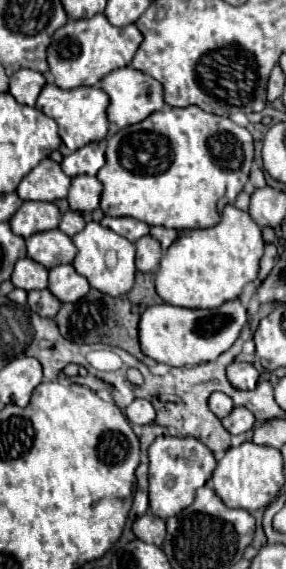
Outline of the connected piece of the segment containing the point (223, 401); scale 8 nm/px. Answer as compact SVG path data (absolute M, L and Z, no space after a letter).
M213 393L213 395L209 397L209 409L211 409L219 419L223 419L223 417L227 417L227 415L233 411L233 399L227 397L225 393Z

